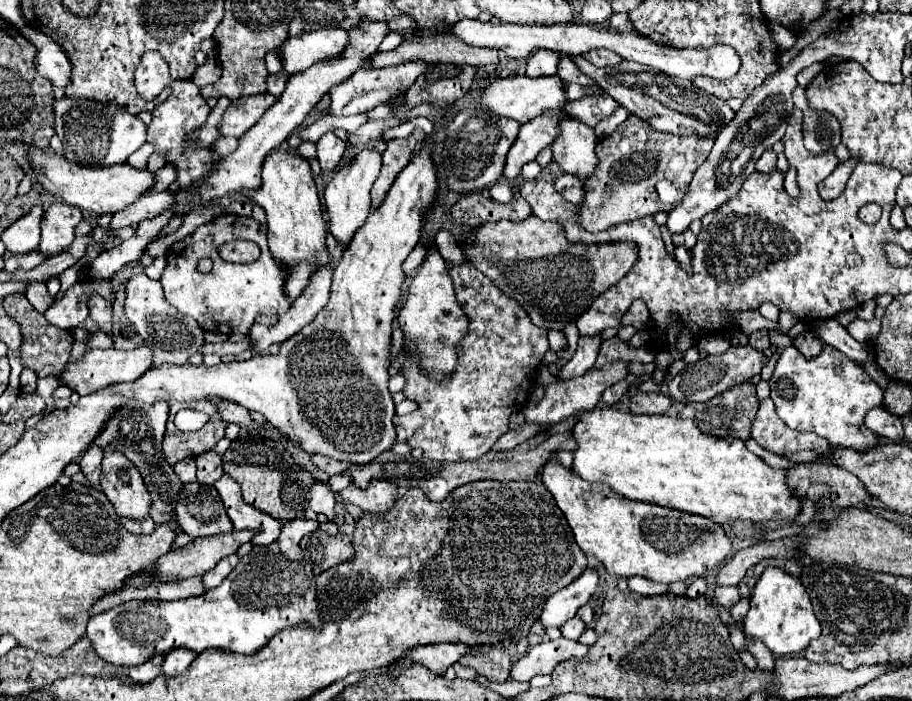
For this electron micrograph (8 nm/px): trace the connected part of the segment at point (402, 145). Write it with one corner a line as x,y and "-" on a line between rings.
413,131
409,137
399,139
399,143
387,143
387,149
383,153
381,173
379,173
379,177
377,177
377,181
373,183
373,189
371,189
373,207
379,207
381,205
381,201
387,195
387,191
391,189
395,177
409,163
413,151
417,149
417,145
423,139
425,139
425,133
423,131

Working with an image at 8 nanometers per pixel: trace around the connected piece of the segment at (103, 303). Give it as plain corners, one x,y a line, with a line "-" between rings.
93,295
89,299
89,317
97,323
97,327
101,331
105,331
107,335
111,335
111,325
113,325
113,319
111,319
111,303
107,299
103,299
101,295

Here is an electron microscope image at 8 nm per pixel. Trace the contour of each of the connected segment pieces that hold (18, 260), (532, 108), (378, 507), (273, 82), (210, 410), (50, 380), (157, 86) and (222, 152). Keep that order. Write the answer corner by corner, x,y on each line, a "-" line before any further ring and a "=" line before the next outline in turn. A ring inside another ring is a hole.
39,251
27,253
27,255
13,255
5,261
5,269
7,271
17,271
17,269
33,269
35,265
39,265
41,261
45,261
45,257
=
517,75
513,79
497,79
493,81
481,95
483,105
507,119
515,119
519,123
527,123
529,119
535,119
537,115
543,115
545,111
557,111
565,107
567,97
565,97
565,85
563,81
553,75
553,77
527,77
527,75
=
373,479
367,489
349,485
339,493
339,497
345,503
353,503
367,513
387,513
393,507
393,501
397,501
397,491
399,489
393,487
393,483
383,479
=
269,75
267,79
267,93
271,93
273,97
279,97
285,89
285,81
287,81
287,75
283,75
281,79
277,79
275,75
=
169,401
171,413
169,413
167,431
165,431
165,437
163,437
163,443
161,443
161,445
163,445
165,461
167,461
171,467
173,467
175,463
183,461
185,457
195,457
195,455
201,455
201,453
205,453
205,451
211,451
211,449
217,445
217,441
225,437
227,423
221,419
219,409
217,409
213,403
209,403
209,401
191,401
191,405
189,405
189,403
179,403
179,401
-
191,405
193,405
193,409
195,409
195,411
205,411
211,419
209,419
209,423
207,423
203,429
199,429
199,431
191,431
191,433
183,433
183,431
175,429
175,425
173,425
173,417
175,417
175,413
177,413
177,411
181,411
181,409
185,409
185,407
191,407
=
45,377
45,379
37,379
37,393
43,397
43,401
47,403
47,407
53,407
53,397
51,393
57,389
59,381
55,377
=
145,53
141,65
135,69
135,87
147,101
155,99
165,87
165,59
159,53
=
219,137
215,143
213,143
213,151
219,155
219,157
225,157
229,153
233,153
237,147
237,139
233,137

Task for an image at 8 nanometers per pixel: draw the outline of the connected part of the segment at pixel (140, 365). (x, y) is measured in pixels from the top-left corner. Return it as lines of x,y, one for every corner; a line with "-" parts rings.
141,343
137,349
133,351
121,351
121,349
91,349
89,353
85,353
85,357
81,357
81,361
69,361
65,363
65,367
61,369
61,373
57,373
55,377
61,381
61,385
69,387
71,391
79,393
79,395
89,395
105,385
111,383
123,383
123,381
133,381
137,377
141,377
141,373
145,373
145,369
151,367
151,359
153,353
149,349
147,343

